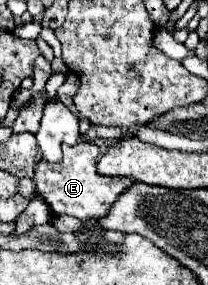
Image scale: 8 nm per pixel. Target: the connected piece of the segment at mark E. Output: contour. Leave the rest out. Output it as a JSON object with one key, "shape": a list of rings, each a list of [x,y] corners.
{"shape":[[[80,142],[76,146],[64,148],[64,156],[58,164],[50,164],[40,160],[34,168],[34,184],[36,192],[50,204],[54,214],[68,214],[80,220],[98,218],[108,214],[112,202],[132,184],[130,178],[124,176],[102,176],[96,172],[96,154],[100,154],[98,146],[92,142]]]}

